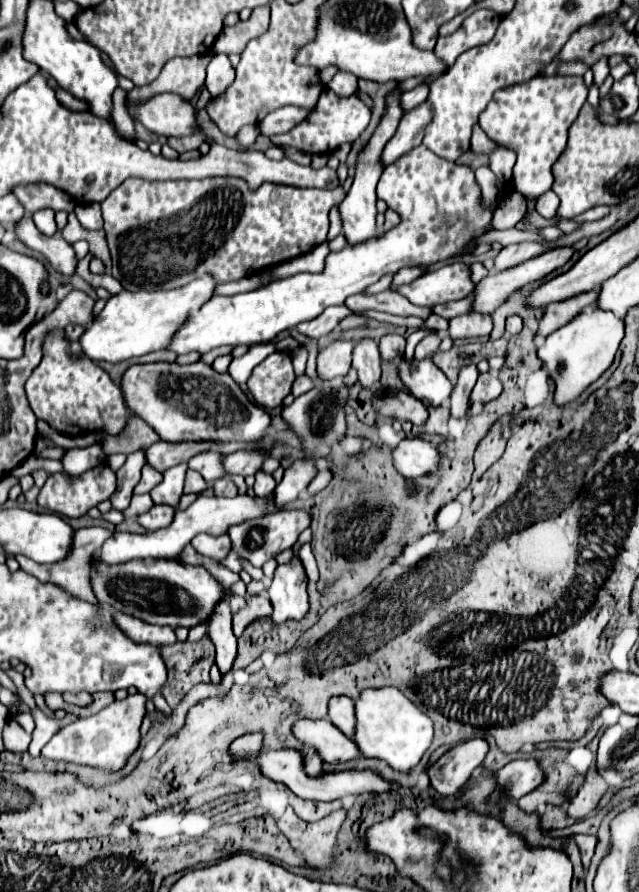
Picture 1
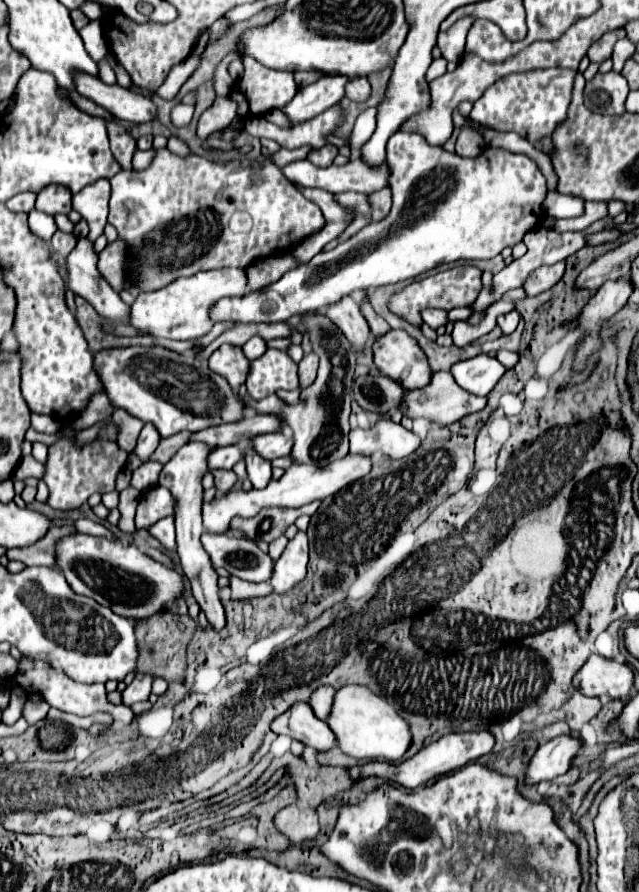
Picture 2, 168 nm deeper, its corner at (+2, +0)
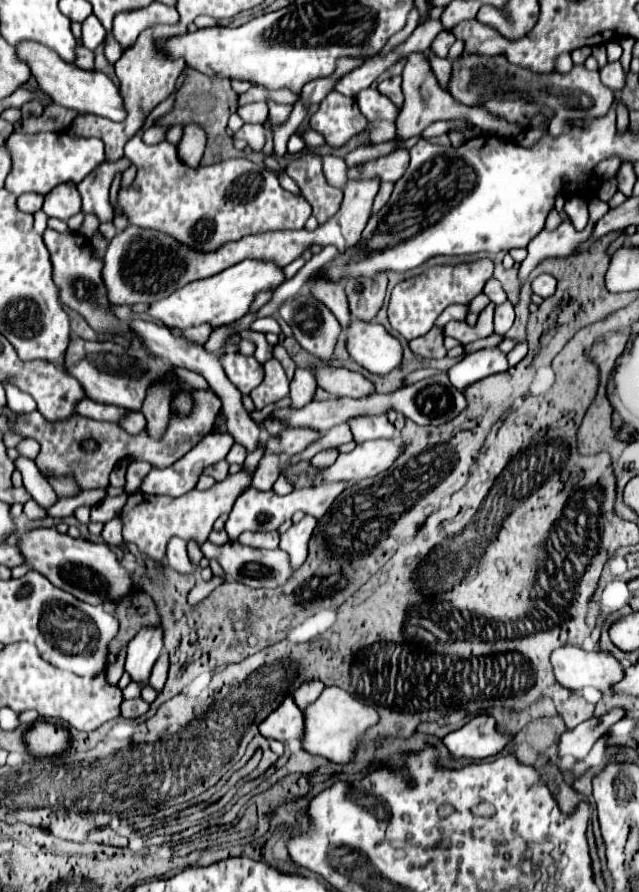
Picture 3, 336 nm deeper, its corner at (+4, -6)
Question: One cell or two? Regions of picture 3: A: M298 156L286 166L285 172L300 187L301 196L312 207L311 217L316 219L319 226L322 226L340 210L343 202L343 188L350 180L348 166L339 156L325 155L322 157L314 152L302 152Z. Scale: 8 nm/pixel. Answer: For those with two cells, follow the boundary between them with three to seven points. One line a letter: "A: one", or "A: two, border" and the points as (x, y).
A: two, border (323, 157), (321, 168), (325, 179), (332, 185), (342, 189)

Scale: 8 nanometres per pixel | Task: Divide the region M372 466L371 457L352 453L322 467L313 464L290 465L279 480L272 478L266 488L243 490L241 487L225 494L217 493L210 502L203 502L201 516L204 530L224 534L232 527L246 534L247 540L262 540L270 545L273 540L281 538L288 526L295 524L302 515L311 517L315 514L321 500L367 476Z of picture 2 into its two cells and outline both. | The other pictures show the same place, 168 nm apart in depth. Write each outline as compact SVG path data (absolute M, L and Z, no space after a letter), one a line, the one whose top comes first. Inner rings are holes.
M352 453L322 467L313 464L290 465L279 480L272 478L266 488L243 490L241 487L225 494L217 493L210 502L203 502L201 516L204 530L212 534L224 534L228 533L230 524L236 517L247 519L256 516L262 512L262 509L296 509L314 501L324 500L342 488L353 484L355 480L367 476L372 466L371 457L352 455Z
M314 501L311 504L306 504L296 509L262 509L262 512L259 512L259 514L251 518L234 518L230 527L246 534L247 540L262 540L262 542L270 545L273 540L281 538L285 534L288 526L295 524L294 522L302 515L307 514L311 517L315 514L320 503L321 501Z

